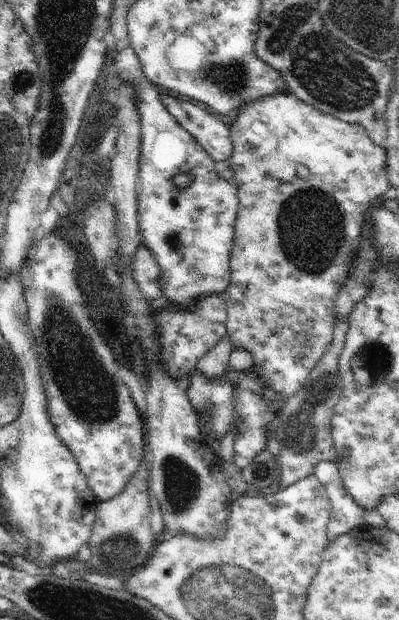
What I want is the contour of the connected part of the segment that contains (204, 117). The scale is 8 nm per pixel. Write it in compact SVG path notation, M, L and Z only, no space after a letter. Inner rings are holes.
M165 91L161 94L161 101L174 120L199 142L215 163L226 160L233 153L226 119L208 114L196 104L178 99L177 94L170 96Z

